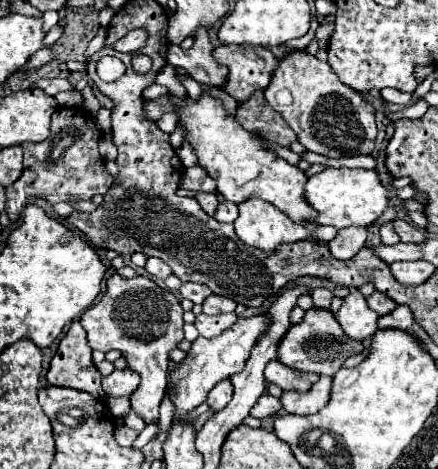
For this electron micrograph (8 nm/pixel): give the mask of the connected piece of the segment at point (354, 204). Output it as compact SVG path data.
M324 168L308 178L306 184L306 200L318 212L316 222L334 228L370 226L382 212L388 210L390 196L390 186L380 182L378 172L364 168Z

